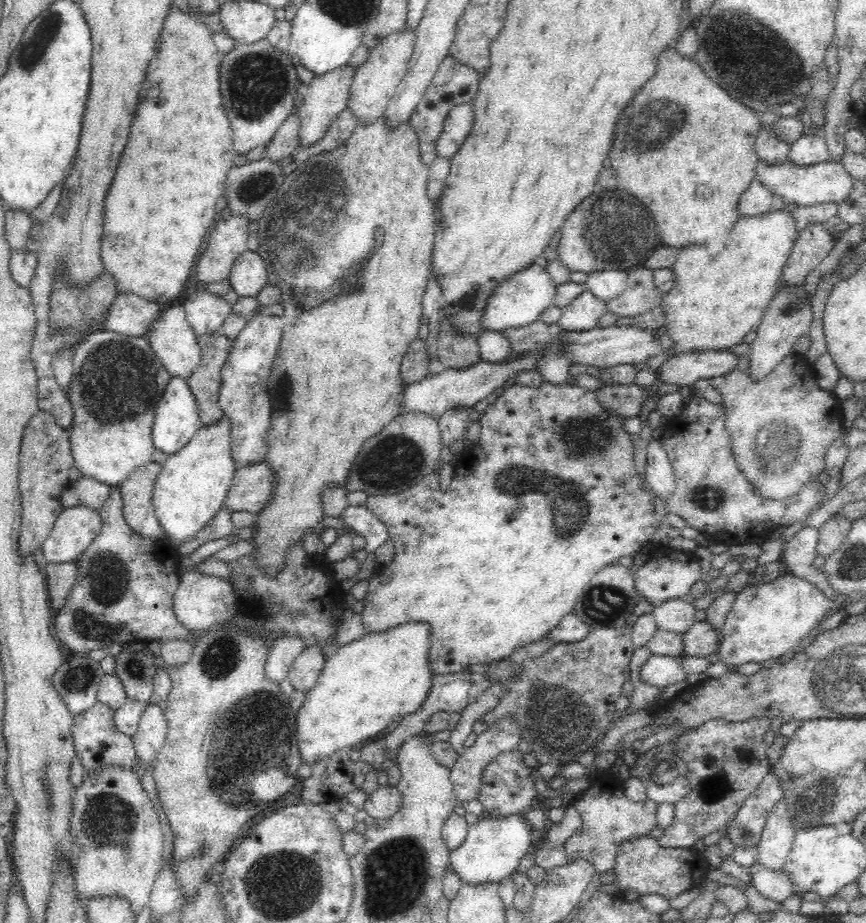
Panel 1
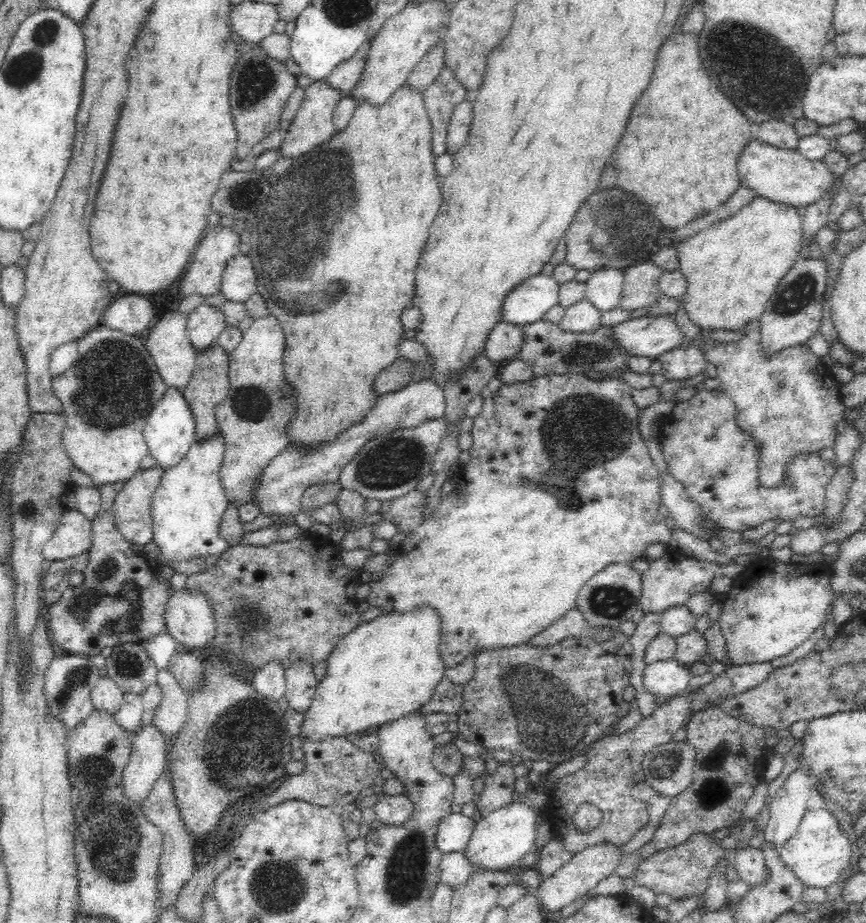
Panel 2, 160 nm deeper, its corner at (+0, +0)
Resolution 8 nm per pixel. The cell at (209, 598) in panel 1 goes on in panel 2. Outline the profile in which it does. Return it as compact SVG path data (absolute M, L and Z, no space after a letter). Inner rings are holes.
M184 588L171 593L164 612L164 627L179 649L198 653L216 634L208 595Z

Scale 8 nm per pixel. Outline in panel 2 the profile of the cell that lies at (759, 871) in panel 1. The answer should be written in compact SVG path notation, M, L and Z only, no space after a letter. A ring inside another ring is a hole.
M749 844L738 847L734 852L733 868L738 874L738 878L742 879L746 884L756 885L766 880L766 861L764 861L764 853L760 848L752 848Z

